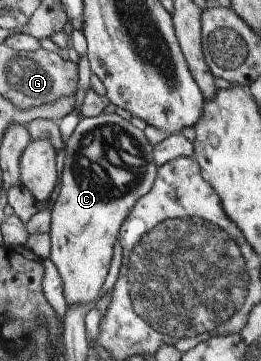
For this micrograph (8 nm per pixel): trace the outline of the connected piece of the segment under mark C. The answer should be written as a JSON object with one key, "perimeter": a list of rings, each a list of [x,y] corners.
{"perimeter":[[[115,113],[82,119],[66,141],[64,168],[60,193],[51,211],[51,251],[49,258],[62,278],[67,305],[90,305],[98,299],[106,281],[112,251],[118,240],[122,223],[129,216],[136,201],[154,185],[158,165],[154,159],[154,145],[146,139],[144,130]]]}

